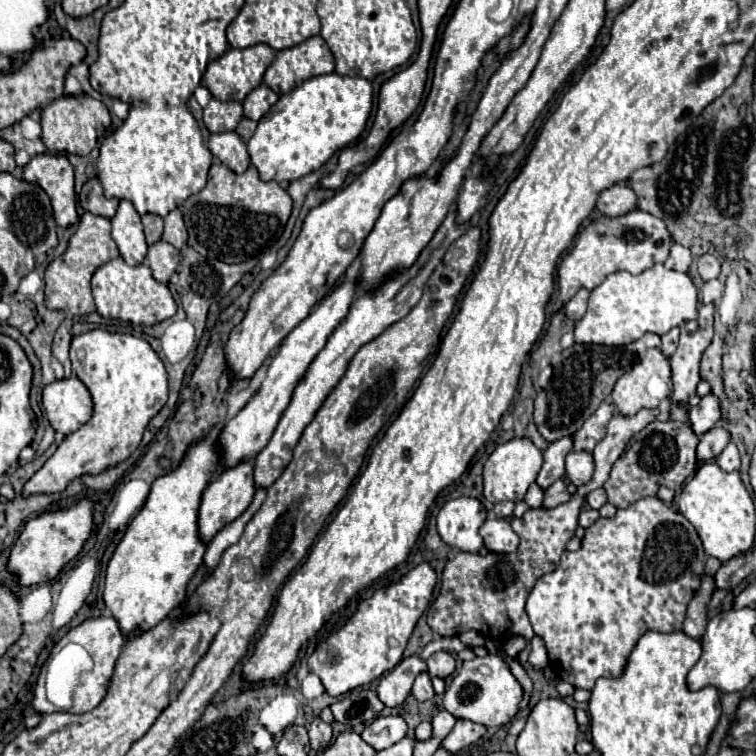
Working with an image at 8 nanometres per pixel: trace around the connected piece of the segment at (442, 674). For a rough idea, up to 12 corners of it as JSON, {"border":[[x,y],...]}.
{"border":[[436,652],[428,660],[428,674],[448,678],[454,656]]}

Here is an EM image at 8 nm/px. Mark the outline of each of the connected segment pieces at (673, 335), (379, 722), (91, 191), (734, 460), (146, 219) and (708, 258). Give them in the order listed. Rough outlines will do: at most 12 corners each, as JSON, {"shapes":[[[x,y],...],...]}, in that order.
{"shapes":[[[678,328],[662,336],[662,354],[672,356],[678,346]],[[378,716],[362,732],[374,750],[390,748],[408,732],[402,716]],[[98,178],[80,190],[80,206],[92,214],[112,218],[116,198],[106,198]],[[728,444],[716,458],[722,470],[738,470],[740,454],[736,444]],[[144,214],[142,224],[146,242],[154,244],[162,238],[162,218]],[[716,256],[698,258],[698,274],[704,282],[718,278],[720,262]]]}

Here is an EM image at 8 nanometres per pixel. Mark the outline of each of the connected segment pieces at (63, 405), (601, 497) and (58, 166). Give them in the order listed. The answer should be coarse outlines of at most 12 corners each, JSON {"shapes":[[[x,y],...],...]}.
{"shapes":[[[78,378],[48,384],[46,416],[72,434],[92,416],[92,396]],[[604,488],[590,492],[590,508],[602,508],[608,502]],[[38,154],[24,180],[52,200],[58,226],[78,220],[74,168],[64,154]]]}

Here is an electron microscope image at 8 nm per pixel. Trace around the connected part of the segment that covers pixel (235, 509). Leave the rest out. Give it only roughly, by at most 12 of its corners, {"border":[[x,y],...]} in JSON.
{"border":[[254,464],[224,468],[204,490],[204,542],[252,502]]}

